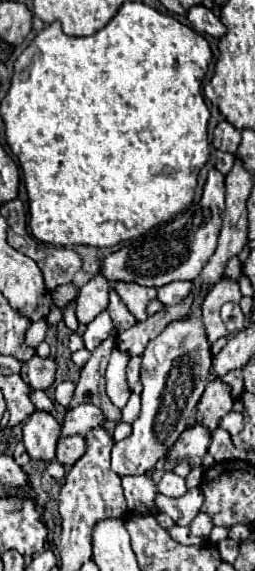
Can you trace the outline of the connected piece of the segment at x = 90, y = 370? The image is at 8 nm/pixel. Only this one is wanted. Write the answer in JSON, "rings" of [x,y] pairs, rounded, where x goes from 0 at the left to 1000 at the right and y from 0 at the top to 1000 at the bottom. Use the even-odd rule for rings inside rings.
{"rings":[[[439,574],[431,588],[361,616],[353,630],[322,644],[314,665],[298,673],[290,697],[282,697],[267,715],[290,715],[290,711],[306,711],[322,704],[361,704],[408,722],[408,732],[424,739],[478,739],[478,718],[431,704],[431,697],[424,697],[424,690],[408,683],[408,651],[416,651],[439,609],[455,606],[447,602],[455,592],[463,592],[463,578]]]}

